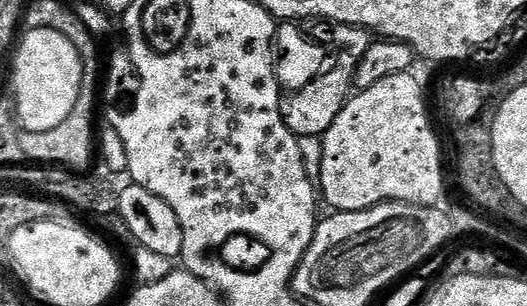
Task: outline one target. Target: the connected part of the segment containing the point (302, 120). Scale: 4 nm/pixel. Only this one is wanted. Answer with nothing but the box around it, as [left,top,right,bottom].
[283,23,373,138]

